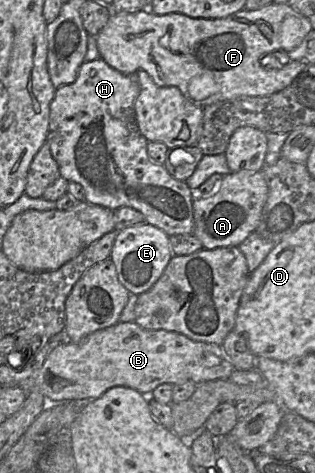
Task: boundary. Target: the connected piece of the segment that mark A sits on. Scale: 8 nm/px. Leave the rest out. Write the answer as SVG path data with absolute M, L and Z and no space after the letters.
M263 171L230 172L222 177L209 197L193 201L193 235L205 249L239 246L259 225L268 197L268 185Z

